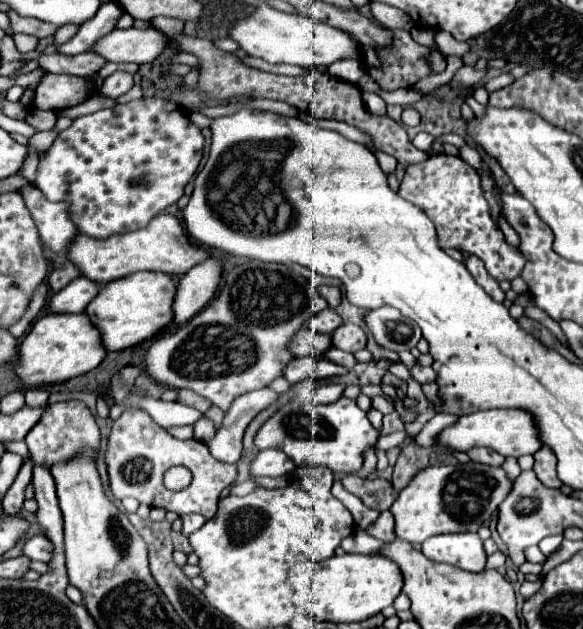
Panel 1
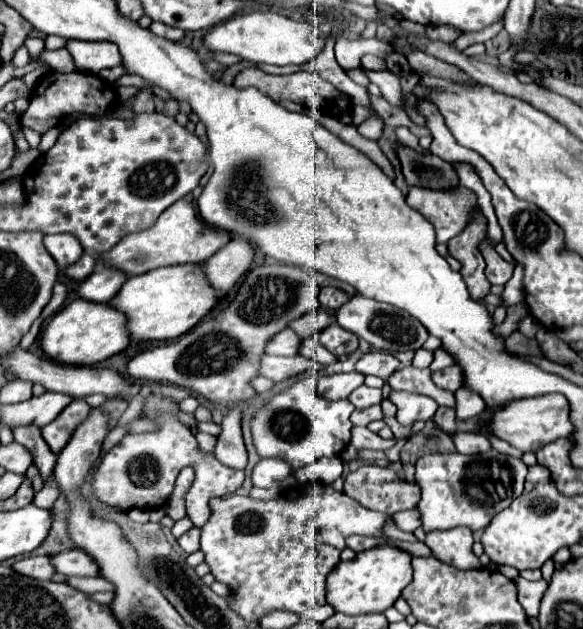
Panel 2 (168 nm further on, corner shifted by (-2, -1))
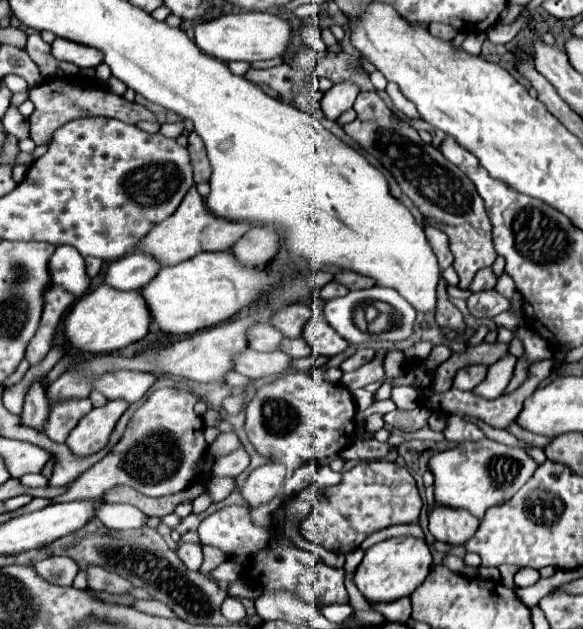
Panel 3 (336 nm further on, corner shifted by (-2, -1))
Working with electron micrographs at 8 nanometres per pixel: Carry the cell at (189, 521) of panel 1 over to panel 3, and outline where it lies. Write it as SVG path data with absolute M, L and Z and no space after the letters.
M182 544L178 556L188 570L198 570L202 564L202 546L200 544Z

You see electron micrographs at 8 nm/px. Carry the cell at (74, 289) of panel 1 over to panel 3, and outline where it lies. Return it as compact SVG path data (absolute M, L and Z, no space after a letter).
M132 252L108 266L104 284L116 286L118 290L140 290L160 272L160 268L160 262L152 258L152 254Z

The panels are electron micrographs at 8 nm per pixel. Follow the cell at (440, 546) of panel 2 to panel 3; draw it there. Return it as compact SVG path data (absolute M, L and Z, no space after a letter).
M434 502L432 506L428 522L430 534L436 540L448 542L452 546L462 546L468 538L472 538L472 534L480 526L480 520L472 516L468 510L456 510L438 502Z

